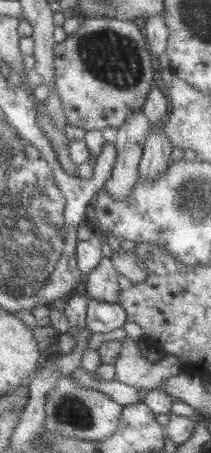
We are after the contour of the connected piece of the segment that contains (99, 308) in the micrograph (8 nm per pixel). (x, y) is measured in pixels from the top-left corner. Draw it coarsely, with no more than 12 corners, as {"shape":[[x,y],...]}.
{"shape":[[91,299],[87,326],[93,332],[124,328],[122,302]]}

